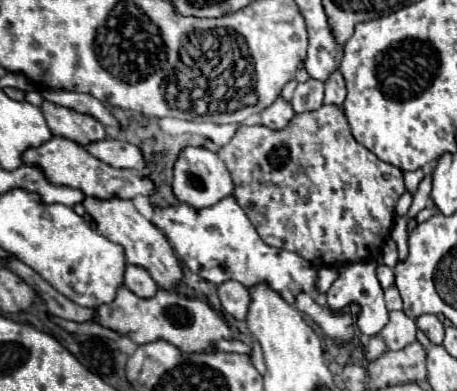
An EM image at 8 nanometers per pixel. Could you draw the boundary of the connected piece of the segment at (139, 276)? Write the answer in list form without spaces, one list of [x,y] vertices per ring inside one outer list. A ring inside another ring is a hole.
[[[127,265],[125,287],[141,299],[151,299],[157,293],[157,285],[151,279],[151,275],[143,267],[135,267],[135,265]]]

